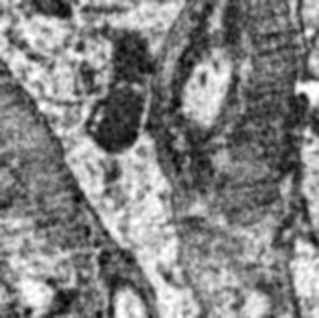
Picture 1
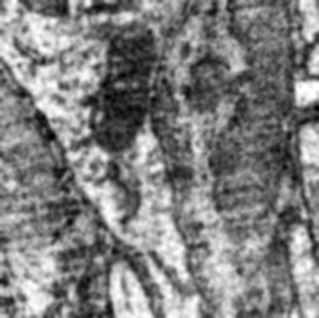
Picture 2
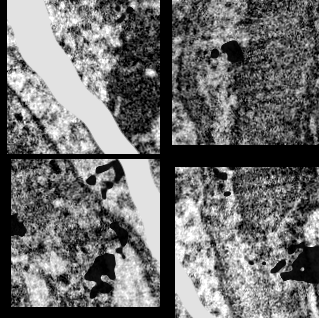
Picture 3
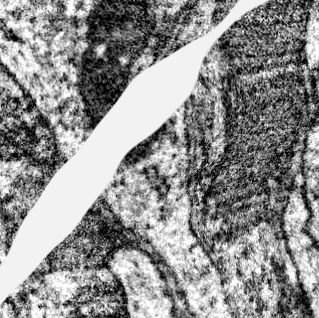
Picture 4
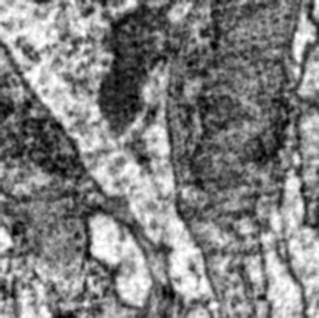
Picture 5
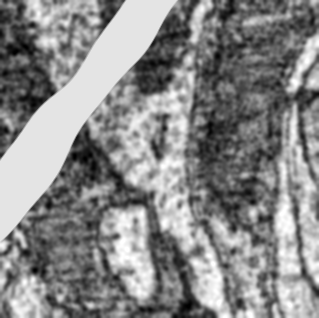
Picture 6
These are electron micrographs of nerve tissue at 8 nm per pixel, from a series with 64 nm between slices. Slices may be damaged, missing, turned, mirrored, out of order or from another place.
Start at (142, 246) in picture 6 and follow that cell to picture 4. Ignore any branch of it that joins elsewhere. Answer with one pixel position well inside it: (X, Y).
(150, 304)

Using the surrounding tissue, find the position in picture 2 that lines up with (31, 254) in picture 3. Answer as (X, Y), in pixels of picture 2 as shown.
(29, 260)

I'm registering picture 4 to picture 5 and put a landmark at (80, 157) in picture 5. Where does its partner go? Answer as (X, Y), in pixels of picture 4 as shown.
(67, 144)

